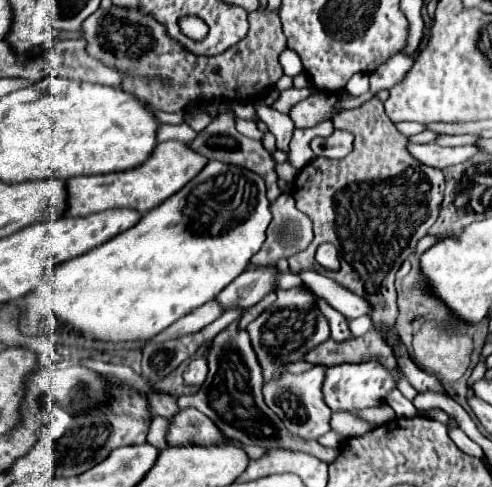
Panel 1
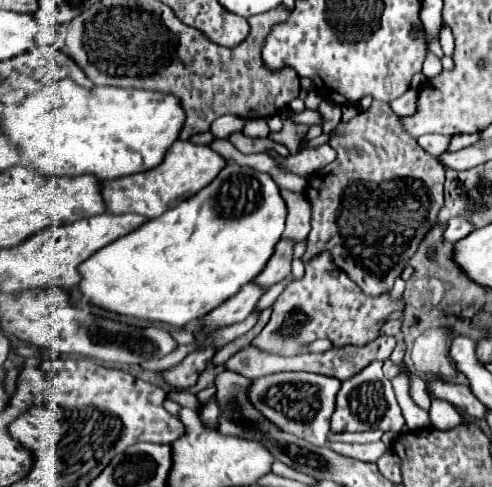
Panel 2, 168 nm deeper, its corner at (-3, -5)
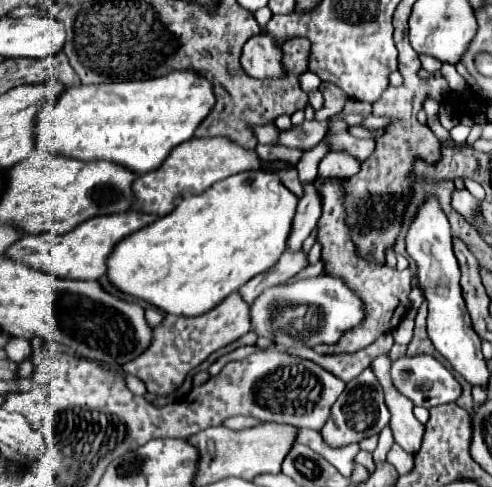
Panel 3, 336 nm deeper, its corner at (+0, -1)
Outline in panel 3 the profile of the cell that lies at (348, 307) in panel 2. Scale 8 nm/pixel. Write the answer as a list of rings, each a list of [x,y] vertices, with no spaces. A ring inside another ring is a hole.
[[[317,179],[315,181],[321,197],[323,197],[323,215],[317,223],[319,235],[317,239],[323,245],[323,261],[325,261],[325,273],[329,275],[339,275],[365,303],[365,319],[359,327],[353,331],[347,331],[343,339],[337,345],[319,345],[317,353],[325,355],[337,355],[337,353],[355,353],[359,349],[369,347],[373,341],[377,341],[381,335],[391,333],[399,321],[407,315],[411,301],[409,301],[409,291],[411,291],[411,271],[397,271],[395,267],[389,267],[387,263],[373,263],[367,257],[363,257],[355,243],[351,241],[349,227],[345,223],[345,203],[341,203],[341,179]]]

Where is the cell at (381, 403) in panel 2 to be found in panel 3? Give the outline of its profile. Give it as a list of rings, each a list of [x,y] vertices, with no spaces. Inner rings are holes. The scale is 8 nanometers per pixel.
[[[367,369],[359,377],[347,383],[345,391],[339,395],[339,399],[331,409],[329,421],[323,425],[319,433],[323,435],[323,441],[329,447],[345,447],[351,443],[361,443],[371,435],[379,435],[387,423],[389,423],[389,411],[383,401],[383,389],[375,379],[375,375],[371,373],[371,369]]]

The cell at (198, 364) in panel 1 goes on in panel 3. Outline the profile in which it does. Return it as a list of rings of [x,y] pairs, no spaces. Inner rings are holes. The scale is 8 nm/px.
[[[239,293],[229,295],[225,303],[219,303],[217,307],[213,307],[213,311],[207,311],[205,315],[179,317],[167,313],[163,315],[163,321],[153,327],[153,343],[137,359],[125,363],[123,371],[127,375],[139,377],[149,393],[169,395],[185,381],[187,373],[193,371],[199,363],[203,363],[213,351],[237,341],[247,331],[251,331],[249,305]]]

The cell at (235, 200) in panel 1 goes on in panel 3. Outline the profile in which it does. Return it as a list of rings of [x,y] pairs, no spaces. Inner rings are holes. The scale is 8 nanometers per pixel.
[[[243,171],[201,195],[187,195],[171,215],[125,237],[111,253],[109,281],[163,313],[201,315],[249,279],[273,267],[287,249],[299,197],[271,171]]]

